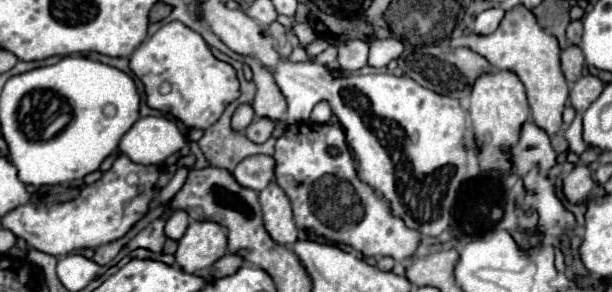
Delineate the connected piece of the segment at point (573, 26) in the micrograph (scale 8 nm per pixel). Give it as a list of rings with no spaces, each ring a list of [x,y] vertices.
[[[580,20],[570,22],[570,26],[566,30],[566,36],[568,36],[570,44],[580,44],[580,38],[582,38],[582,22]]]

